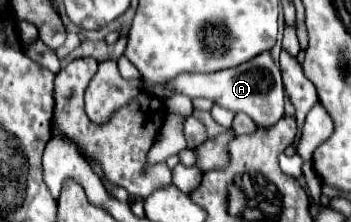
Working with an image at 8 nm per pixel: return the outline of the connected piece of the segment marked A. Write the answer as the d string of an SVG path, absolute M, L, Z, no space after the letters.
M263 52L255 56L255 60L249 60L247 64L241 64L239 68L223 70L223 72L213 72L213 74L181 74L173 82L165 86L147 86L143 84L145 90L151 94L163 98L165 88L173 88L179 94L185 94L189 98L205 96L211 102L233 110L233 112L245 112L259 128L267 130L279 122L279 116L284 116L284 88L281 84L281 72L279 66L273 62L269 52Z

